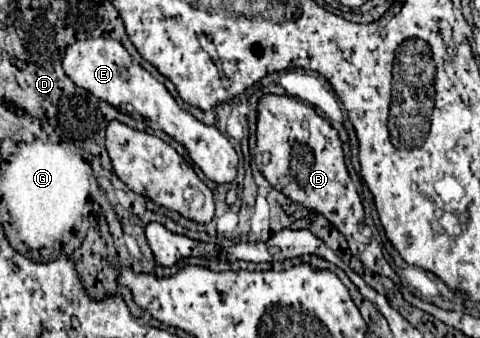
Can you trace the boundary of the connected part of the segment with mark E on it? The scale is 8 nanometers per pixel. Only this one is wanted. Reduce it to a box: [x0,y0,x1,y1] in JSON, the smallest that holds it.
[63,38,239,184]

